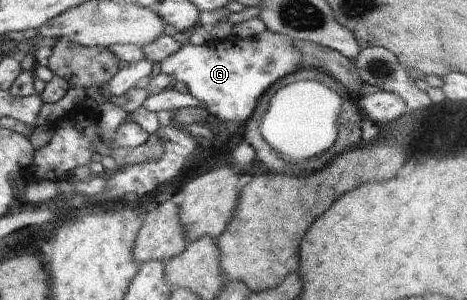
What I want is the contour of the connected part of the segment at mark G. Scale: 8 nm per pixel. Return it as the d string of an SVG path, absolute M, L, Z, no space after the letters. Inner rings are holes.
M268 31L252 39L230 35L226 39L212 39L209 45L186 44L162 62L155 65L158 72L184 84L188 92L204 102L210 115L224 122L244 122L254 111L260 94L276 80L300 68L301 53L292 38Z

